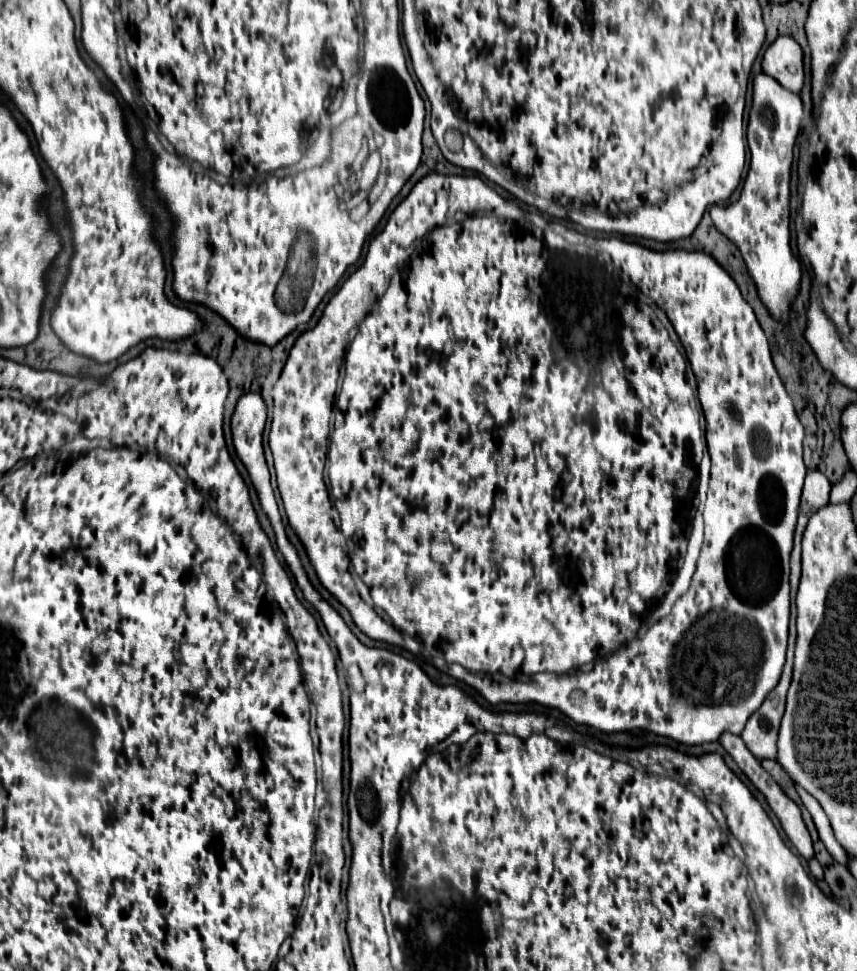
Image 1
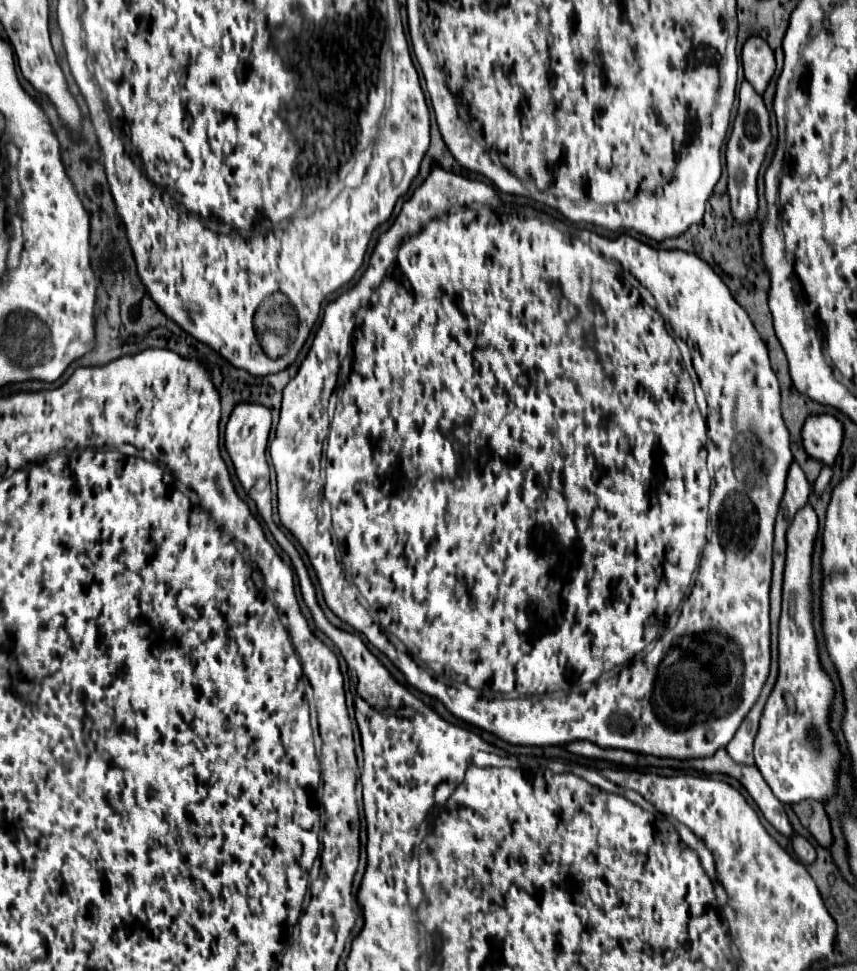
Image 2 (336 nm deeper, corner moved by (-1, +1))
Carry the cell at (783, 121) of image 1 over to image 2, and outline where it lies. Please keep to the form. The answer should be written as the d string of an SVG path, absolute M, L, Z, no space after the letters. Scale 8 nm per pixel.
M748 82L740 84L738 90L738 112L734 118L732 134L726 142L726 170L728 170L728 194L732 204L732 214L738 222L750 222L758 208L758 194L756 194L756 176L764 162L766 148L772 142L770 134L770 116L762 102L762 96L754 92Z

